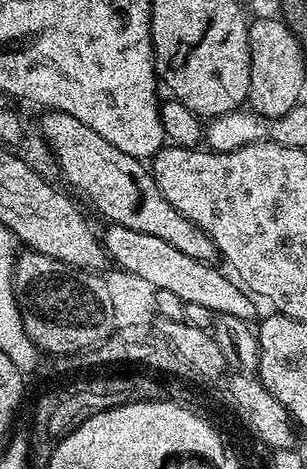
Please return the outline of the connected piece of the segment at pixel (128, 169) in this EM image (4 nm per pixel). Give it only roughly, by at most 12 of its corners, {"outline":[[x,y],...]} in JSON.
{"outline":[[77,116],[37,130],[62,181],[108,223],[196,262],[210,236],[171,206],[140,159]]}

